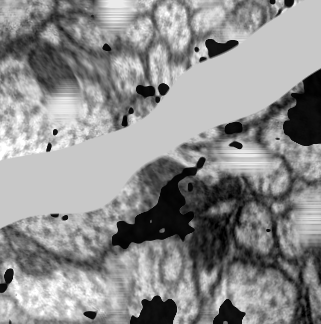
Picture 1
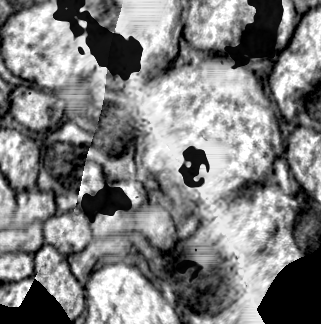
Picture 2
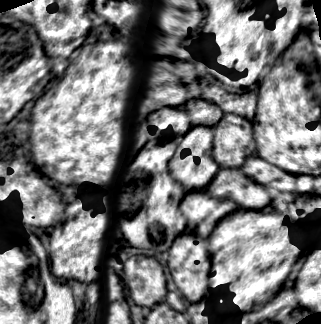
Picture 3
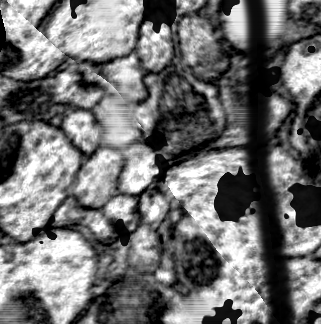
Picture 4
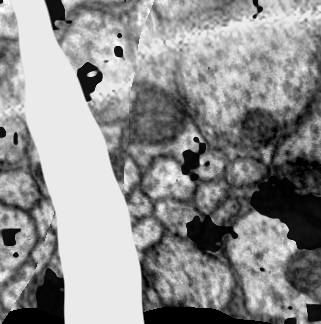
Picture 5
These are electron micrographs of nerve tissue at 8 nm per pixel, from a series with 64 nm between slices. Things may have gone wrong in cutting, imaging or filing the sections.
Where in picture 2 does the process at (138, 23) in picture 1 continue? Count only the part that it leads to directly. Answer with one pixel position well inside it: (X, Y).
(111, 221)

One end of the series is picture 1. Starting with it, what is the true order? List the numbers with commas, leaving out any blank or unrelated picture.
1, 3, 5, 2, 4

